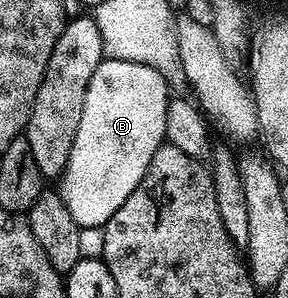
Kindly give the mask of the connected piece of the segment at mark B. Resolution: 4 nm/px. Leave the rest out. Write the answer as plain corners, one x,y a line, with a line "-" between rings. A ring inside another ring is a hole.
105,57
94,68
86,100
82,100
78,132
74,132
64,172
58,179
60,199
80,227
104,227
110,216
126,204
126,196
138,188
154,152
165,145
169,101
166,80
146,64

